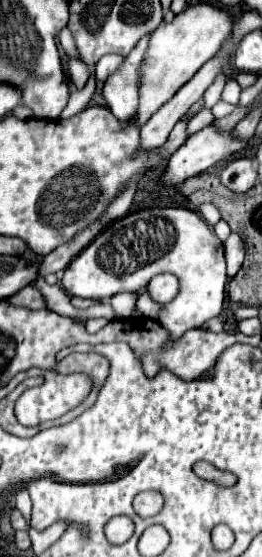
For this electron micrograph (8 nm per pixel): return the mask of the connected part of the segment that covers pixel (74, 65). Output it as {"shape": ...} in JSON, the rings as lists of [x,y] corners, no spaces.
{"shape":[[[69,57],[67,73],[69,73],[71,83],[79,89],[79,87],[83,87],[83,85],[87,83],[87,79],[89,79],[89,75],[91,75],[91,67],[89,67],[89,65],[85,65],[85,63],[83,63],[83,61],[79,61],[79,59]]]}

